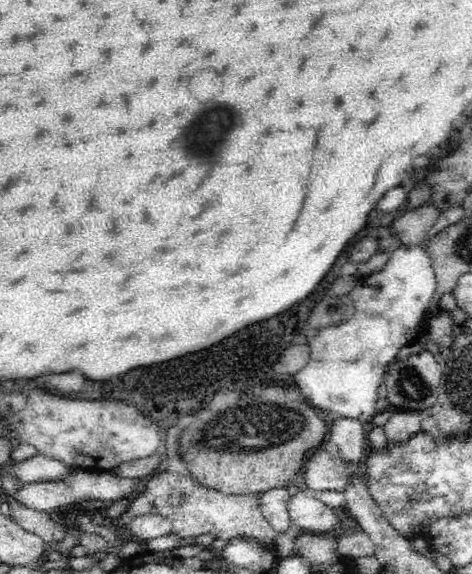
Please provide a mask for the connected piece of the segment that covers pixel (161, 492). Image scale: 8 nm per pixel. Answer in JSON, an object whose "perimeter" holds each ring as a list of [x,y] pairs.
{"perimeter":[[[170,472],[154,474],[138,498],[128,506],[128,510],[120,516],[122,524],[130,524],[136,516],[166,516],[174,522],[174,532],[182,538],[194,538],[200,534],[212,534],[216,540],[234,540],[242,536],[254,536],[260,542],[272,544],[276,532],[270,522],[264,518],[260,510],[260,496],[262,494],[248,494],[248,496],[234,496],[224,494],[214,488],[206,488],[196,482],[192,476],[178,476]]]}

